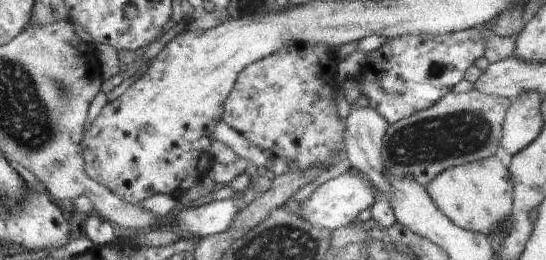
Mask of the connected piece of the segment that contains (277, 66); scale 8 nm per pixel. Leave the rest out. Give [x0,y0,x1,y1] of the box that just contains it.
[221,42,346,172]

